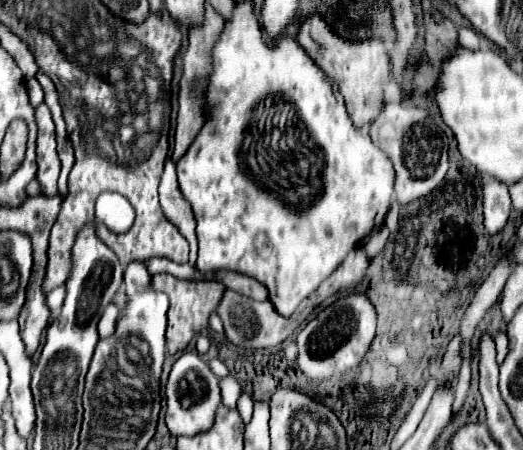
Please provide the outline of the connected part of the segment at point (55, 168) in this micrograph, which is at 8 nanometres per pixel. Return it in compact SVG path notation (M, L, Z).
M41 103L35 109L37 125L39 125L39 137L37 137L37 179L41 183L41 189L45 195L53 197L57 195L57 179L61 171L61 163L55 149L55 123L51 119L51 111L45 103Z

